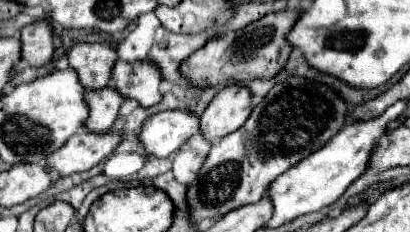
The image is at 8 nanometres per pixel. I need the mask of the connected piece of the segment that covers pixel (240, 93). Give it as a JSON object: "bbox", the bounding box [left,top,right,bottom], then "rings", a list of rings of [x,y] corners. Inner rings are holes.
{"bbox":[201,83,251,141],"rings":[[[237,83],[225,85],[203,111],[201,131],[207,139],[219,141],[221,137],[237,131],[247,121],[251,111],[251,91]]]}

